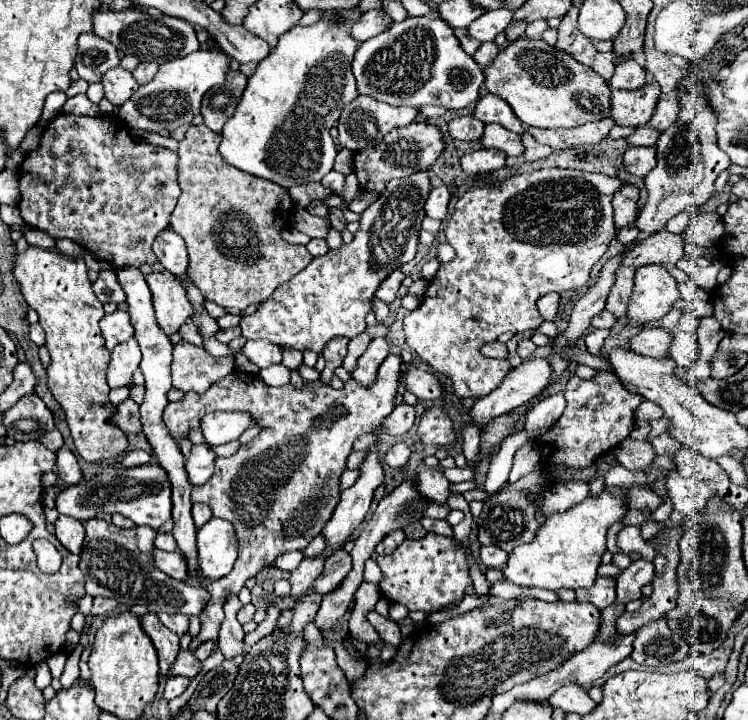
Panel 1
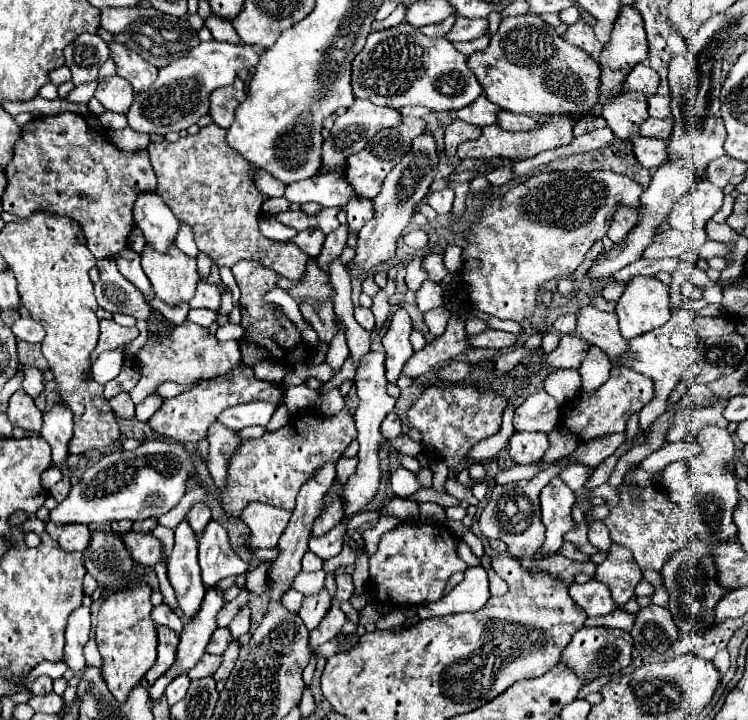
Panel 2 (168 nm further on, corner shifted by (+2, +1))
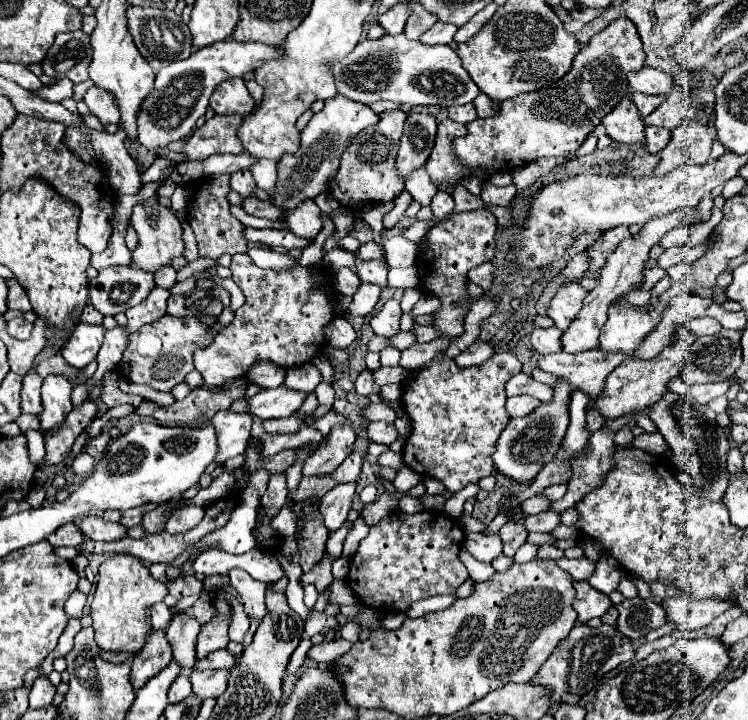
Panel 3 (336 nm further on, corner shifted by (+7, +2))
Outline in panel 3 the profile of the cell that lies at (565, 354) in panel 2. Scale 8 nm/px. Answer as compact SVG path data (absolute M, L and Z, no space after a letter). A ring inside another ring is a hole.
M678 209L678 211L672 211L670 215L652 219L652 221L648 221L648 223L640 229L640 233L632 235L630 239L622 241L622 243L616 247L616 251L608 257L606 265L600 269L600 277L598 277L598 281L596 281L596 287L586 295L584 307L582 307L578 319L574 319L572 325L568 327L568 331L562 333L562 339L560 339L560 341L562 341L562 351L564 351L564 353L574 355L574 353L582 353L582 351L590 351L590 349L598 349L598 347L600 347L598 337L600 337L600 331L602 331L602 327L604 327L604 323L606 323L606 319L608 319L608 307L610 307L610 303L616 301L618 297L630 293L630 291L642 289L642 285L644 285L644 265L646 265L646 261L648 261L648 251L650 251L654 245L658 245L660 239L662 239L672 227L676 227L676 225L680 225L680 223L686 223L688 215L690 215L690 209Z

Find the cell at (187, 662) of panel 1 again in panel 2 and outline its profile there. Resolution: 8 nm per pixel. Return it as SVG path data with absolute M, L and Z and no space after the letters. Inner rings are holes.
M205 654L205 656L199 660L199 664L197 664L193 670L189 670L189 672L187 672L187 676L189 676L191 680L199 680L199 678L211 676L211 674L219 668L219 664L221 664L221 656Z

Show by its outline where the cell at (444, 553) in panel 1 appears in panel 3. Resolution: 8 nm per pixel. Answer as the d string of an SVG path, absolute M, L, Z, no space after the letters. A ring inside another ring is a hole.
M394 511L378 525L370 527L368 537L360 541L358 551L350 561L350 573L346 577L346 583L364 605L380 611L406 611L414 601L428 599L432 595L450 595L468 579L468 569L458 559L462 537L464 533L460 523L446 515L440 517L440 513L434 511L420 511L414 515Z

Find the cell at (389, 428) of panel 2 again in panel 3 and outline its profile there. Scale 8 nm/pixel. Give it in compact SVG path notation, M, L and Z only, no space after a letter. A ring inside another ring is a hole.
M374 421L374 423L370 423L370 427L368 427L368 437L370 437L374 443L390 445L392 441L396 441L398 433L396 433L396 427L394 427L392 423Z

